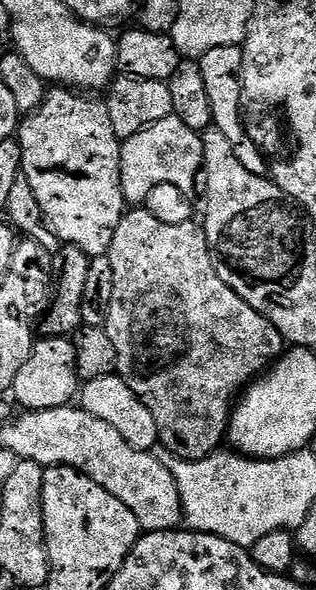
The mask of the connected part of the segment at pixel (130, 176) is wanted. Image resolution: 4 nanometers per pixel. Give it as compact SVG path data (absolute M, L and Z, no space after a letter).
M177 117L156 121L156 125L125 140L122 144L122 191L126 194L127 204L145 204L156 185L186 185L197 171L199 174L203 170L203 153L202 135Z

